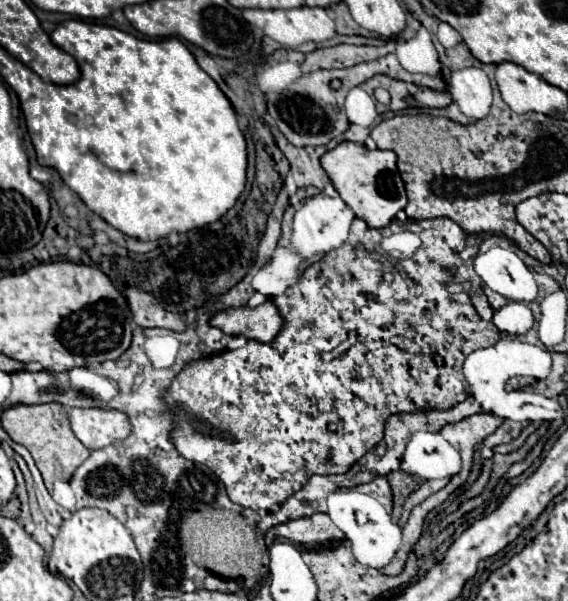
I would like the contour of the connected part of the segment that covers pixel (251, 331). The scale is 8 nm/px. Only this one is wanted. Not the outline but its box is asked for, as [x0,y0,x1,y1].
[210,300,284,342]

